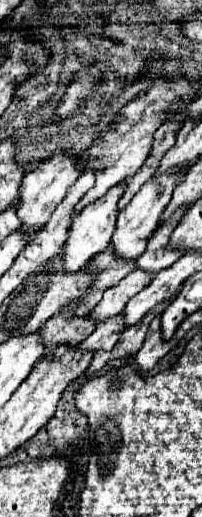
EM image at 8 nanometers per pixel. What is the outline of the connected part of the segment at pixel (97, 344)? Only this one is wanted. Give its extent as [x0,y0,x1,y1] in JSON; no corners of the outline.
[78,315,124,351]

